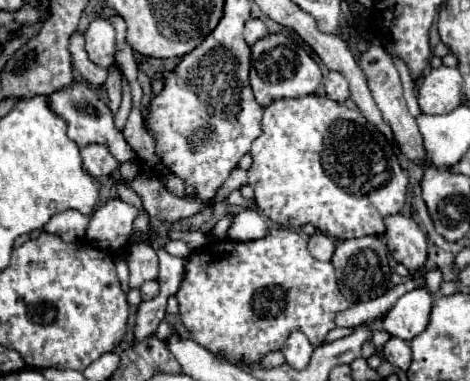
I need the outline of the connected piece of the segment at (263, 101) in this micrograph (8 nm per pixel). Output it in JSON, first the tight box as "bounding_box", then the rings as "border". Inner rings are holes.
{"bounding_box":[250,34,322,108],"border":[[[270,34],[252,46],[252,66],[250,66],[250,86],[254,90],[256,102],[266,108],[280,98],[300,98],[314,94],[322,82],[322,72],[318,64],[308,56],[308,52],[284,34]]]}

